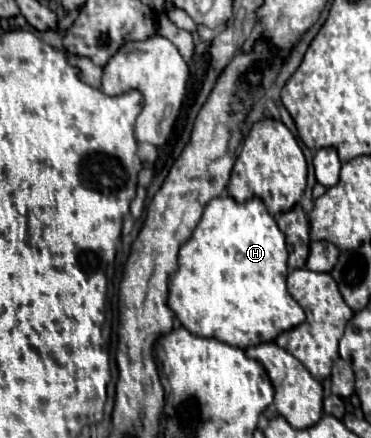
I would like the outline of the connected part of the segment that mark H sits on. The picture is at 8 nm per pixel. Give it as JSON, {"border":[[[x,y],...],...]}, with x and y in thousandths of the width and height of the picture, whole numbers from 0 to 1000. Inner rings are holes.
{"border":[[[620,447],[577,452],[550,475],[539,511],[518,530],[512,548],[485,566],[480,616],[458,630],[453,703],[464,703],[485,740],[523,767],[582,767],[582,776],[604,776],[609,785],[652,799],[706,781],[739,781],[744,767],[825,731],[819,708],[771,662],[771,594],[771,543],[744,516],[739,498],[717,484],[706,457],[679,452],[642,466]]]}

